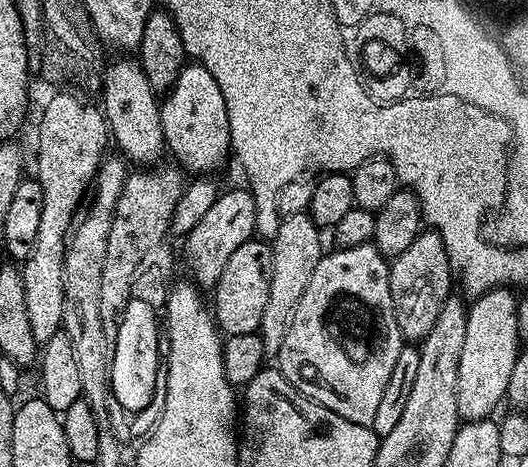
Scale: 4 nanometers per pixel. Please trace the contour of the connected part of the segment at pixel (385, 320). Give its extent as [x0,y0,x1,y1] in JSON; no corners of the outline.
[277,243,405,425]

